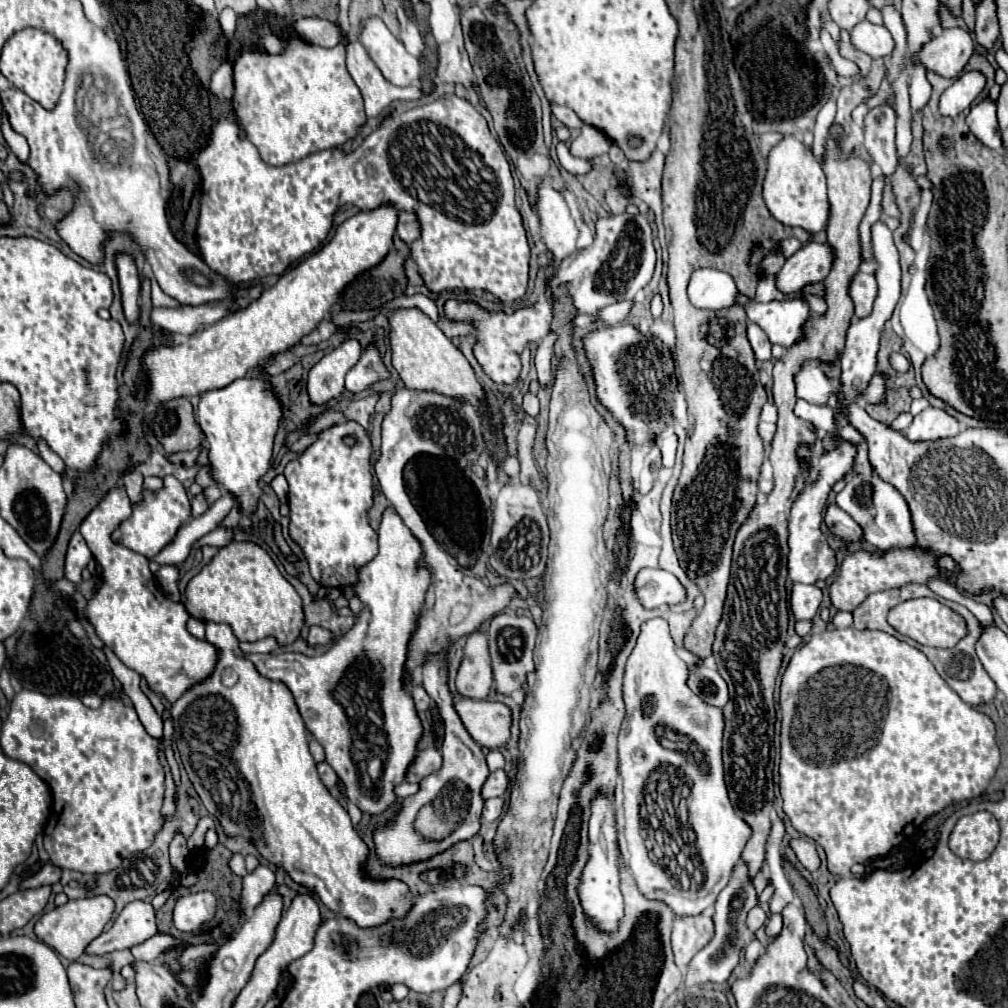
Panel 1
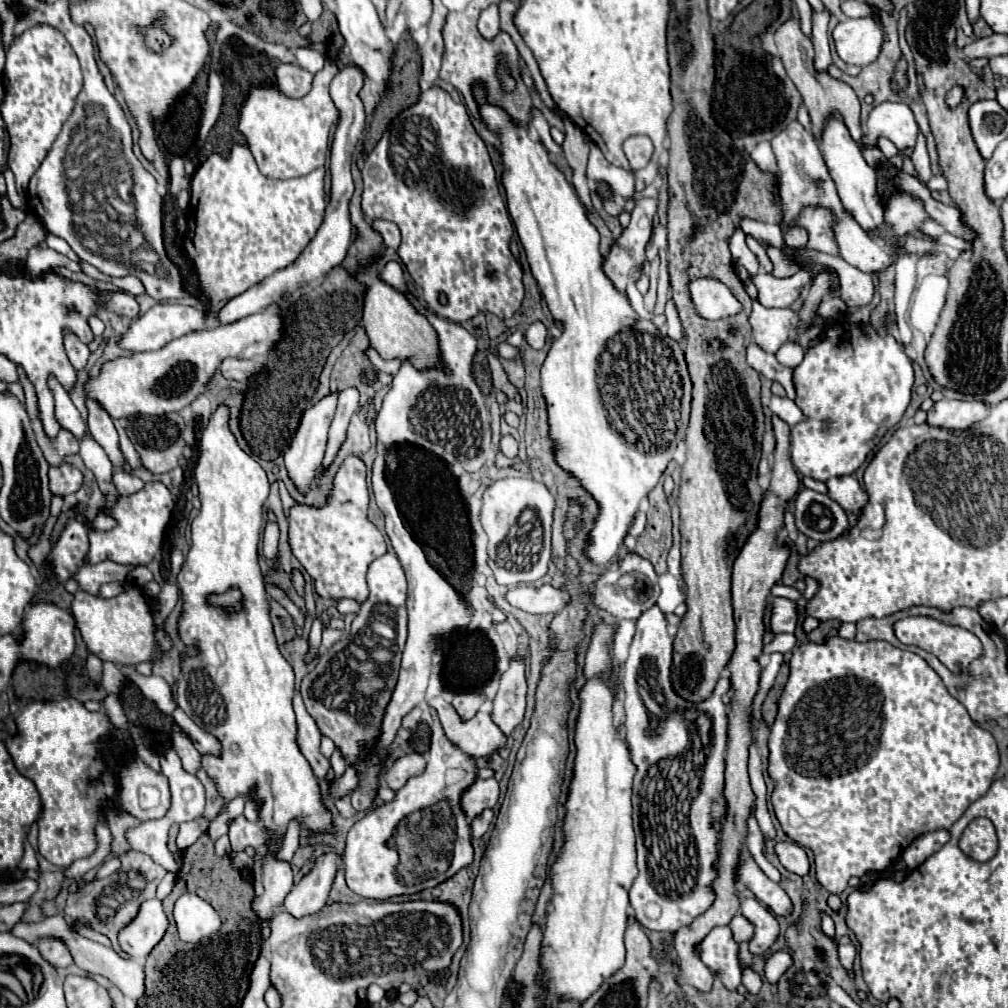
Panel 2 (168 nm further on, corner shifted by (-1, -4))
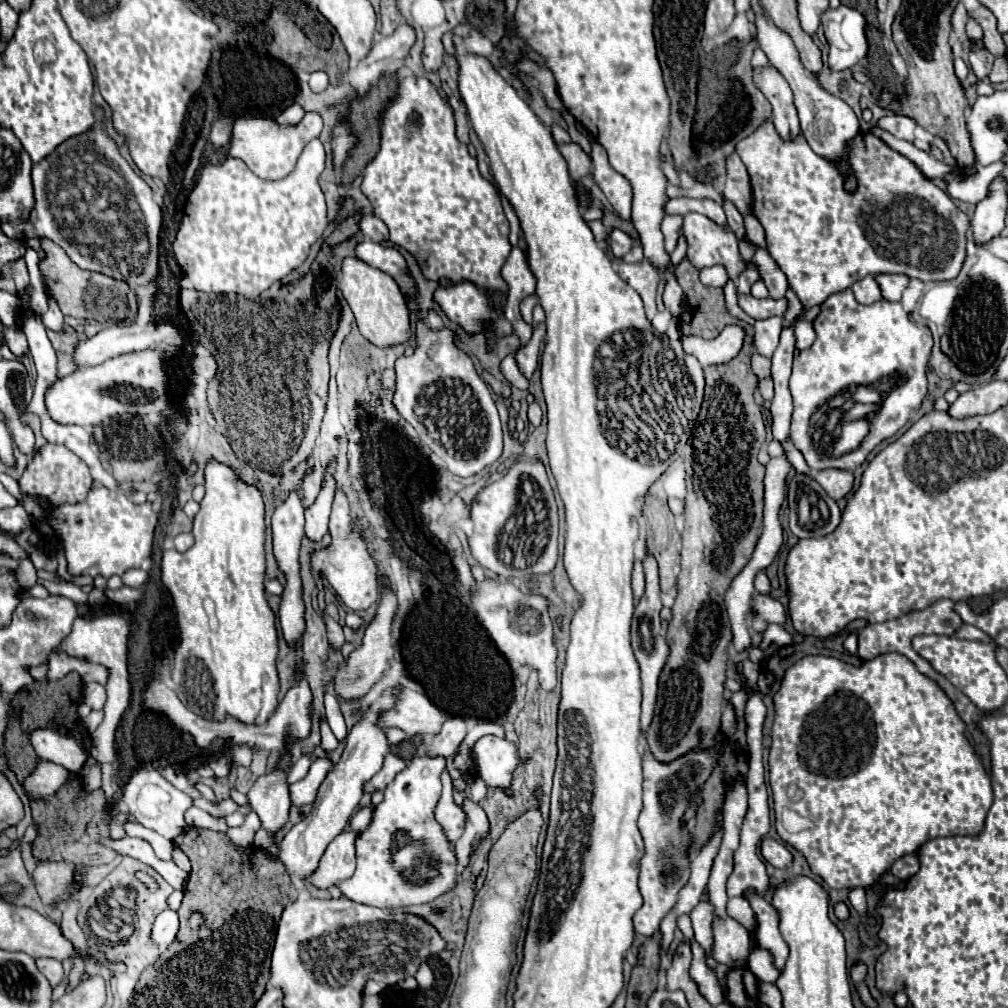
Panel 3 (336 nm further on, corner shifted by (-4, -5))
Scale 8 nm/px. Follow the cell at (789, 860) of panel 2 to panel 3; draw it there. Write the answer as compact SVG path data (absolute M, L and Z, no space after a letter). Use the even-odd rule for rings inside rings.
M770 838L762 842L762 856L776 868L788 868L794 862L794 856L790 854L790 850L782 842L776 842Z

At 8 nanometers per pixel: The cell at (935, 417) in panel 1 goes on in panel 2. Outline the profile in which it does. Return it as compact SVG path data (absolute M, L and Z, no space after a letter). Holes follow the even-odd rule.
M941 399L927 413L927 423L945 429L969 429L987 417L989 405L985 401Z

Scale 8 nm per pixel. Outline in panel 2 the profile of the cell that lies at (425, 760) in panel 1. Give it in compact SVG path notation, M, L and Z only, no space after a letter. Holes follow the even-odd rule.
M409 753L399 757L383 775L383 781L387 783L389 789L399 789L403 787L403 783L407 783L407 779L411 775L419 775L419 771L423 771L423 755L419 753Z

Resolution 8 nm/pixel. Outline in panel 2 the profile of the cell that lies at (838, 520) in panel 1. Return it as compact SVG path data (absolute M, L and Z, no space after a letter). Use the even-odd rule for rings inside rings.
M803 489L795 497L795 525L809 539L829 541L847 531L847 513L827 495L813 489ZM811 503L821 505L823 513L819 517L809 515Z

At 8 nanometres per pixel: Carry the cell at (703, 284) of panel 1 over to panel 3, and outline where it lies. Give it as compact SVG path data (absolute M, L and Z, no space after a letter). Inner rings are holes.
M772 316L772 318L758 320L758 322L756 322L754 346L756 346L758 354L768 356L768 358L774 354L774 350L776 350L776 346L778 346L782 322L784 322L784 318L780 318L780 316Z

